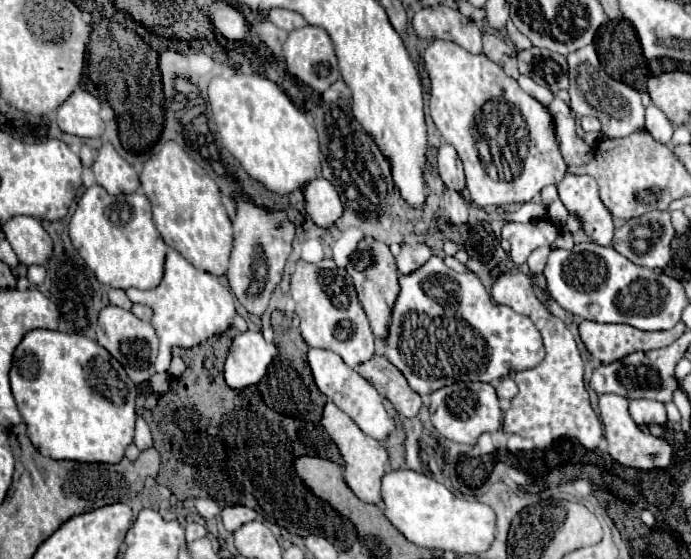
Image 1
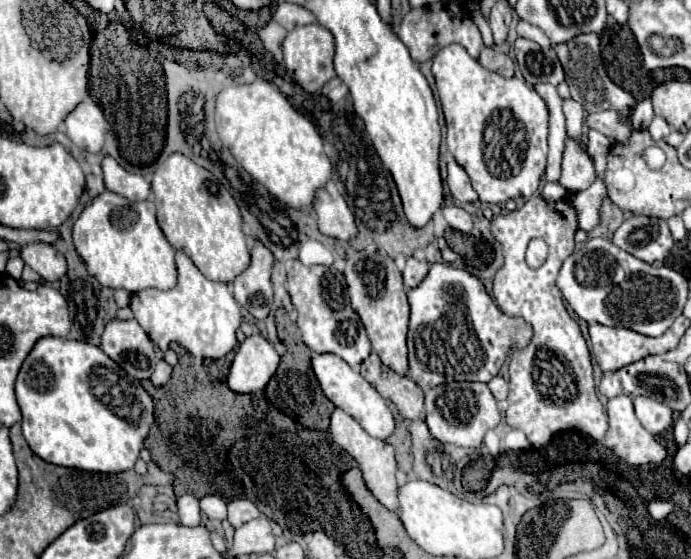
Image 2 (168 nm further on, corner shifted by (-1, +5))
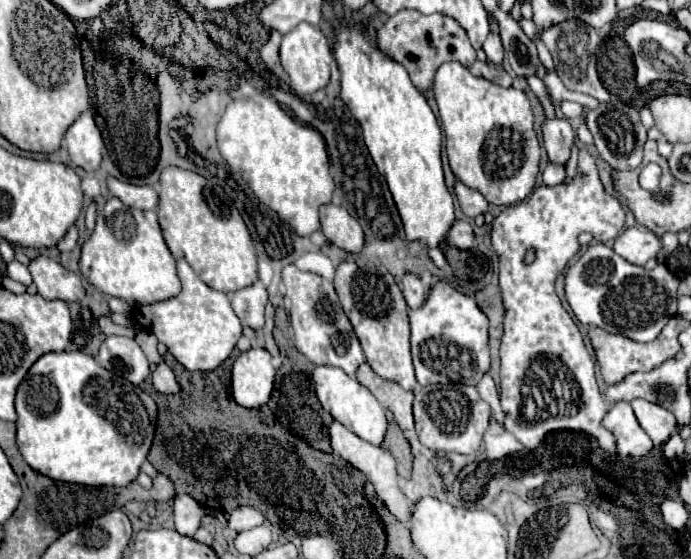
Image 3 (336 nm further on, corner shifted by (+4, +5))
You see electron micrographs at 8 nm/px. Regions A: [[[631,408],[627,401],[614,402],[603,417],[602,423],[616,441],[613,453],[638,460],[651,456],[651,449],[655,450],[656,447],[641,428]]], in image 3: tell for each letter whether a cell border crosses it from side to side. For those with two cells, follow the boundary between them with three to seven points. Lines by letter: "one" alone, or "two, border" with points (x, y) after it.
A: one

